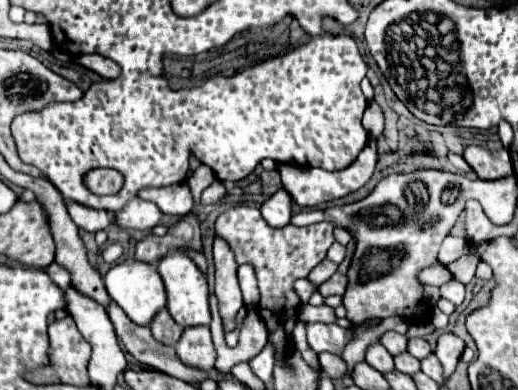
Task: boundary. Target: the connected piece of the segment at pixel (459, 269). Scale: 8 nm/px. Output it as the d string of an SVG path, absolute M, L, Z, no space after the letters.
M460 257L456 263L450 263L448 269L454 273L454 277L458 281L462 281L464 285L474 277L476 271L476 261L468 261L468 257Z

